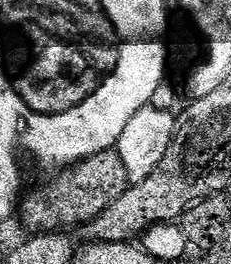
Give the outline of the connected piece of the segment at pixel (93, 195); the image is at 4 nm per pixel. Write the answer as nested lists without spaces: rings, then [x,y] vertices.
[[[117,148],[105,149],[96,155],[86,157],[82,161],[76,161],[72,165],[67,165],[55,175],[51,181],[46,181],[39,187],[35,193],[27,192],[20,201],[20,213],[22,209],[22,221],[28,228],[34,229],[30,231],[58,231],[62,225],[79,225],[85,226],[87,223],[99,217],[102,212],[112,203],[116,203],[116,199],[120,199],[120,195],[124,195],[124,191],[131,186],[128,179],[128,171],[124,171],[124,159],[120,159]]]

